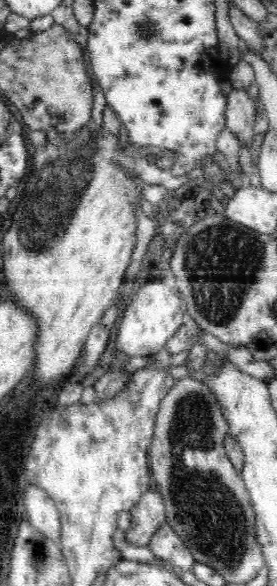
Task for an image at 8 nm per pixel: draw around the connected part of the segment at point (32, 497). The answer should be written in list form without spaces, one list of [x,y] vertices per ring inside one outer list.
[[[29,483],[24,491],[23,505],[28,522],[43,535],[59,543],[61,518],[55,502],[47,492]]]

